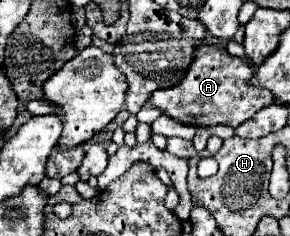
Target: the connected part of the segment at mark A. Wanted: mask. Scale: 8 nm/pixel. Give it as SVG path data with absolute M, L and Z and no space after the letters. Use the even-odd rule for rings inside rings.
M203 44L197 46L195 60L189 66L185 78L175 88L155 90L149 98L149 104L179 124L191 126L223 124L237 128L239 124L249 120L249 116L255 116L255 112L273 102L273 94L269 90L253 86L249 82L251 76L253 68L243 58L231 58L225 48Z

